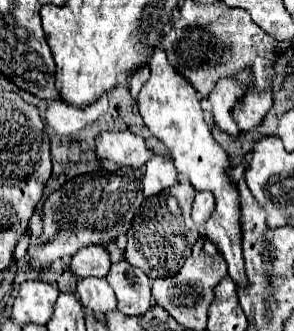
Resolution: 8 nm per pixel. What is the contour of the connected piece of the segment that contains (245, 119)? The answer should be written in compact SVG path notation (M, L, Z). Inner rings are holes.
M273 90L249 92L245 96L241 110L237 110L237 124L241 126L241 130L251 132L253 128L257 128L263 122L263 118L271 110L271 106L273 106Z

